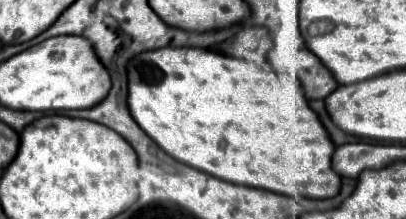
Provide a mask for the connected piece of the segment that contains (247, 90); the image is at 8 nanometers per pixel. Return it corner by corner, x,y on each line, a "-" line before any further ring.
163,47
141,53
129,63
129,109
139,127
165,153
189,167
229,183
259,187
281,195
329,199
341,189
341,175
331,167
335,145
299,85
299,79
275,75
267,63
259,69
245,59
227,57
209,49

